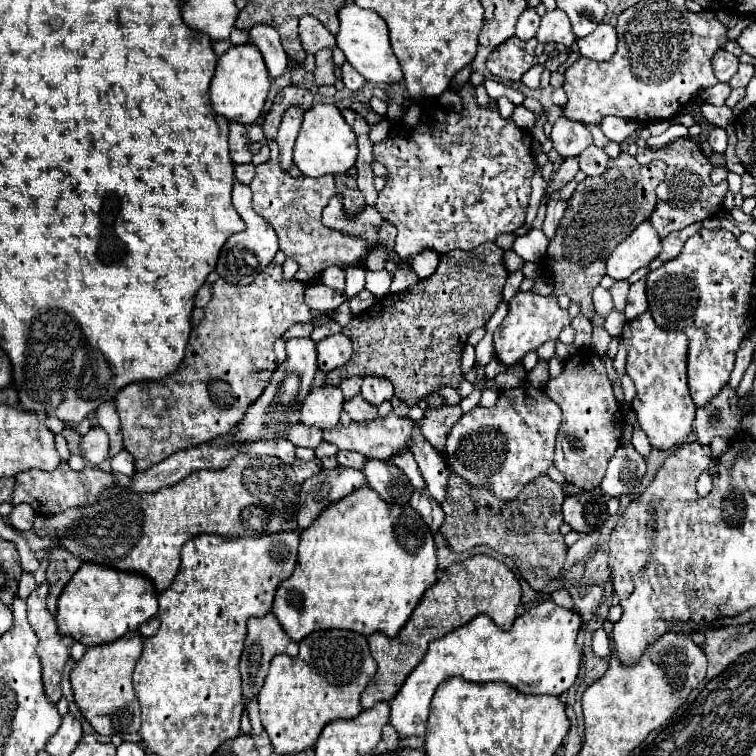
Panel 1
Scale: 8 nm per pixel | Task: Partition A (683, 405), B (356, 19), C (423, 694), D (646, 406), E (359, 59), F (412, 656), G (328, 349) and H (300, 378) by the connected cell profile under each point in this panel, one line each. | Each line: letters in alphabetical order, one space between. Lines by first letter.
A D
B E
C
F
G
H

